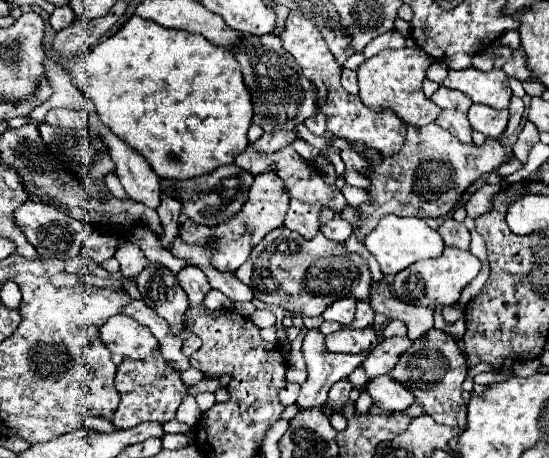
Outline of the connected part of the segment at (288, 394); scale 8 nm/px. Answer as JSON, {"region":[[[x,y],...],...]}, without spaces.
{"region":[[[286,384],[285,388],[281,388],[281,394],[279,394],[279,400],[283,406],[289,406],[289,404],[295,404],[300,392],[299,384]]]}

